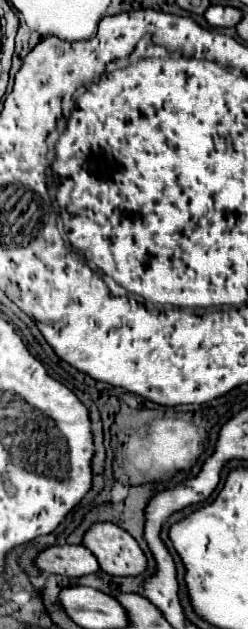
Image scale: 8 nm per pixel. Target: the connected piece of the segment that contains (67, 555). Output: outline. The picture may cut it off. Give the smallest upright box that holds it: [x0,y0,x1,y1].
[36,546,100,578]

